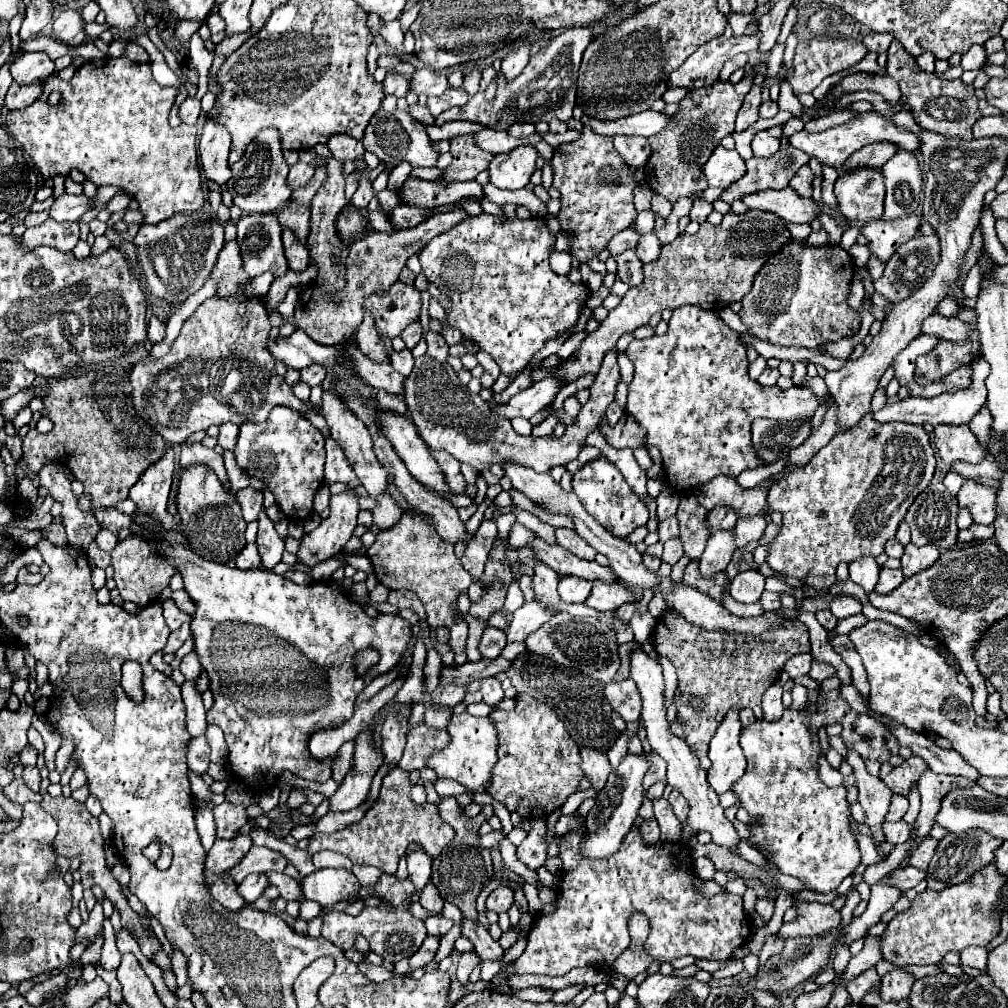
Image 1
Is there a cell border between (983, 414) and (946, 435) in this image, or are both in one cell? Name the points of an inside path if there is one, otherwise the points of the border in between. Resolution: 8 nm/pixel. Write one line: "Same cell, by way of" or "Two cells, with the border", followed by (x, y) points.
Two cells, with the border (969, 424), (972, 433), (974, 433), (974, 435), (978, 439), (978, 443), (980, 443), (980, 445), (986, 451), (986, 453), (988, 453)

